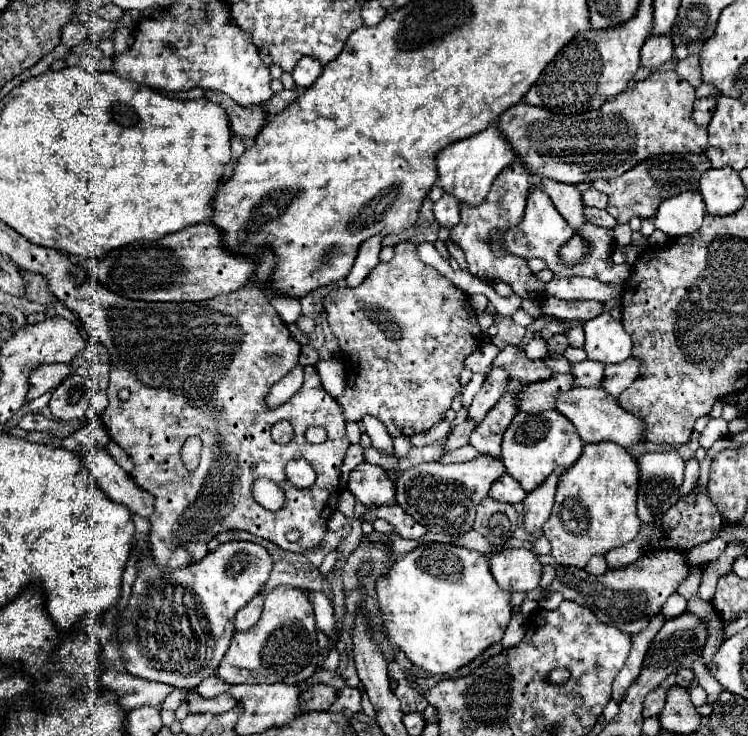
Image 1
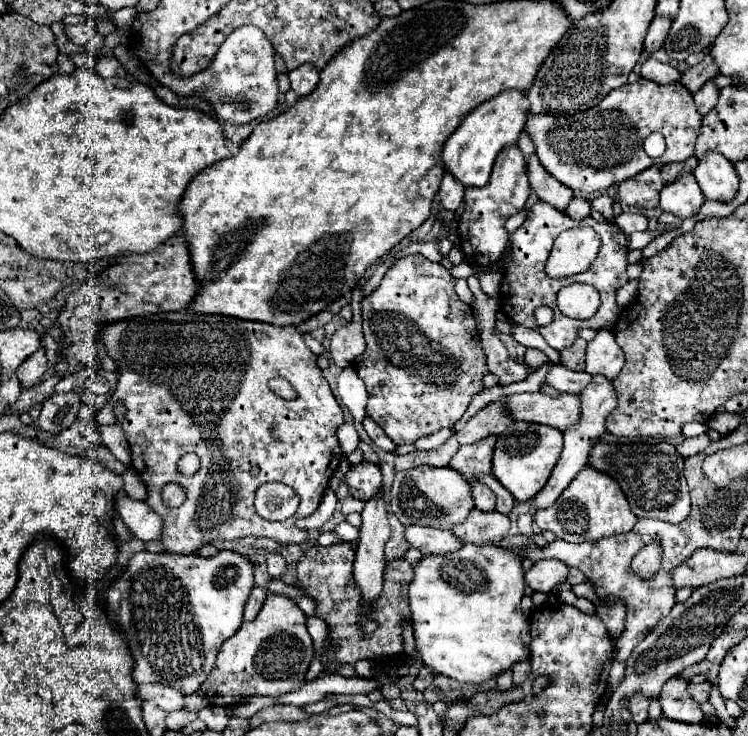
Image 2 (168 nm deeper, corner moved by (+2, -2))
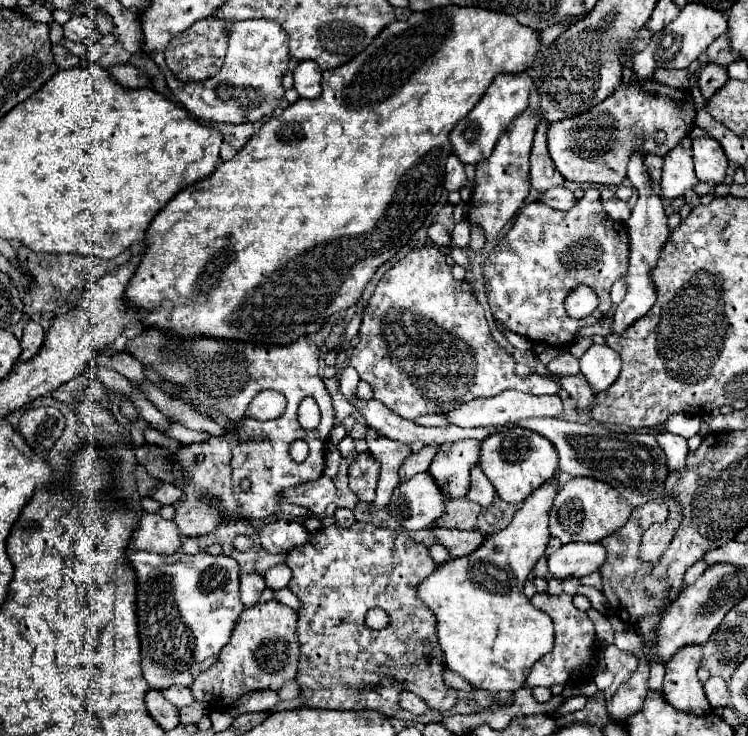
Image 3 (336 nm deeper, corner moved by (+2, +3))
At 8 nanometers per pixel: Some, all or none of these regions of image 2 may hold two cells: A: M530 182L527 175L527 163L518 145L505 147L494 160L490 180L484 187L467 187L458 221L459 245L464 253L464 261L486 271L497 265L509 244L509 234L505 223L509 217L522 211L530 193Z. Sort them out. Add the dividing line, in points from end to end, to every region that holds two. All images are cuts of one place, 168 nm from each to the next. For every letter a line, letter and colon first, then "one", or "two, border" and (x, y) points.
A: one

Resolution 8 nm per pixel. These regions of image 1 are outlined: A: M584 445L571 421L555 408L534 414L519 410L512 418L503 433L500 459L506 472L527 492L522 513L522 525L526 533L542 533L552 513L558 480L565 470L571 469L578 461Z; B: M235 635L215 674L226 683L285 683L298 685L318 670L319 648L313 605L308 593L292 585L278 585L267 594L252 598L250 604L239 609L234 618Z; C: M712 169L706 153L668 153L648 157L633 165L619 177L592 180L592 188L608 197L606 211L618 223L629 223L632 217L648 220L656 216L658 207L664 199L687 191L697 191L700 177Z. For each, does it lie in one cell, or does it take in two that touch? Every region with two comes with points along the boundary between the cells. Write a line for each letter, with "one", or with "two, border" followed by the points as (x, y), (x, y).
A: two, border (563, 471), (561, 468), (554, 470), (539, 485), (527, 493)
B: two, border (265, 595), (261, 614), (257, 621), (247, 630), (235, 632)
C: one

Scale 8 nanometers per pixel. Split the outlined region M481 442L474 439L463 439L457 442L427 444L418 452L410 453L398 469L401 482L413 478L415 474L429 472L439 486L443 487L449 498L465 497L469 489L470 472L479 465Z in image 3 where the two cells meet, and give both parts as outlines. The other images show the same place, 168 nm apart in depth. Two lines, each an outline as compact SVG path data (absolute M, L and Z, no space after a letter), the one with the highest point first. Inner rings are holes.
M463 439L442 443L427 470L449 498L465 497L469 489L470 472L479 465L481 442Z
M431 443L422 447L418 452L410 453L410 456L406 457L406 460L398 469L400 481L404 482L413 478L415 474L427 472L438 450L439 444Z

